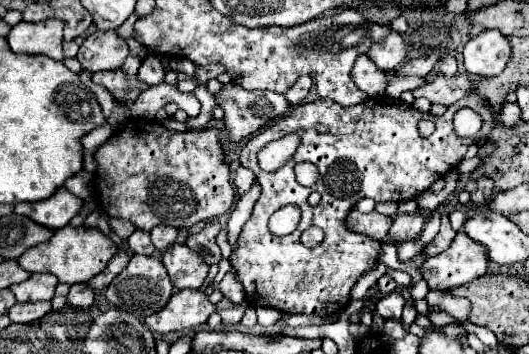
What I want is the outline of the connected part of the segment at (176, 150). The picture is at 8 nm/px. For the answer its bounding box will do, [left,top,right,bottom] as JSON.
[95,118,235,230]

